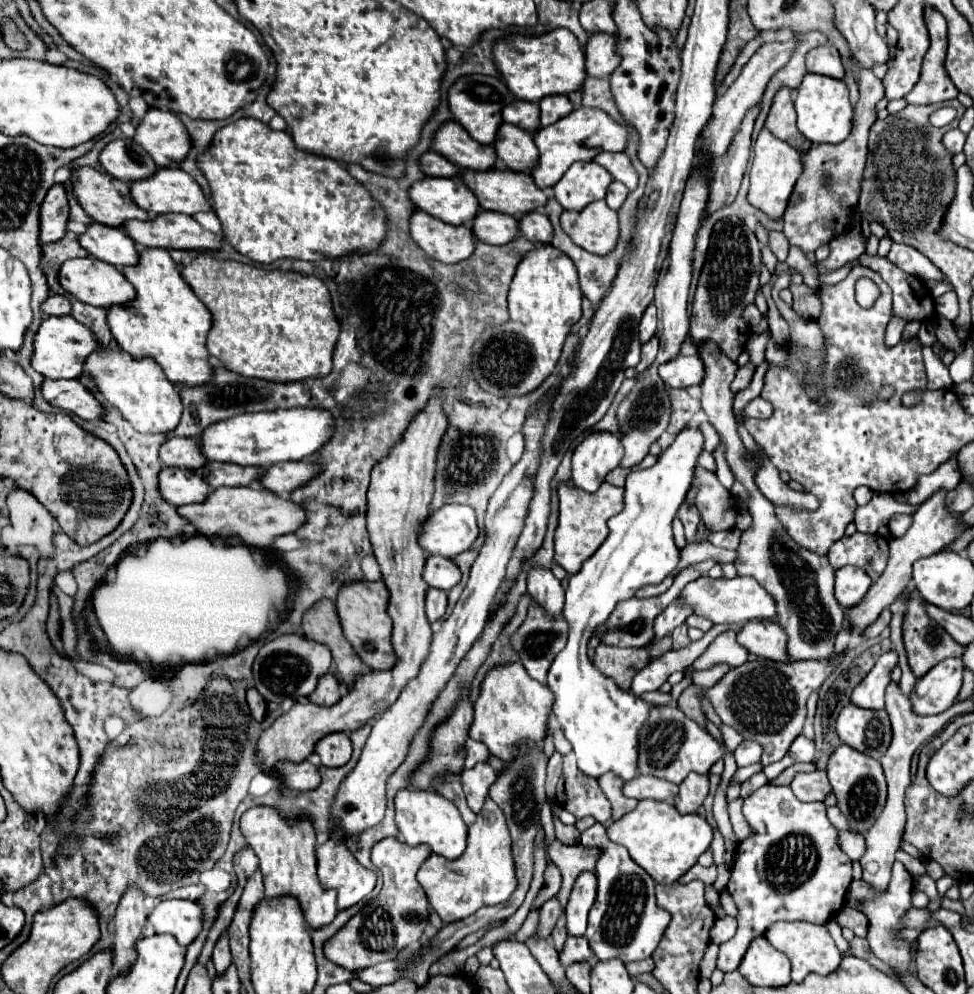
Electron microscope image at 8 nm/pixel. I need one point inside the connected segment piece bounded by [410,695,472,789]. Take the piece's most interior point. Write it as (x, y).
(446, 751)

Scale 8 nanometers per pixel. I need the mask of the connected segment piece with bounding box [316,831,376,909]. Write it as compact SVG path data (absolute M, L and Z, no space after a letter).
M334 831L330 833L330 839L316 849L316 857L318 857L318 877L320 877L322 885L326 889L338 891L338 909L352 907L354 903L364 899L374 889L376 873L366 869L366 867L360 867L360 863L356 863L356 857L348 851L346 841L340 843L340 835L336 837Z

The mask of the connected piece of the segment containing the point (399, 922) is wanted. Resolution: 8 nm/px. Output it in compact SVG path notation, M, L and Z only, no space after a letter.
M396 837L382 839L372 847L372 863L382 871L384 877L382 891L372 903L368 903L368 907L364 905L332 939L326 941L324 955L332 963L348 971L364 969L394 959L402 947L416 943L424 935L430 903L424 895L424 889L416 881L416 871L430 853L432 851L428 851L428 847L408 847Z

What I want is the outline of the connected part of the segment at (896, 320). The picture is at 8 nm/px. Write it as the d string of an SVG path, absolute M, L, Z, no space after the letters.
M892 316L890 323L888 323L888 329L886 329L886 343L888 345L896 345L902 339L904 327L906 327L906 323L900 317Z

